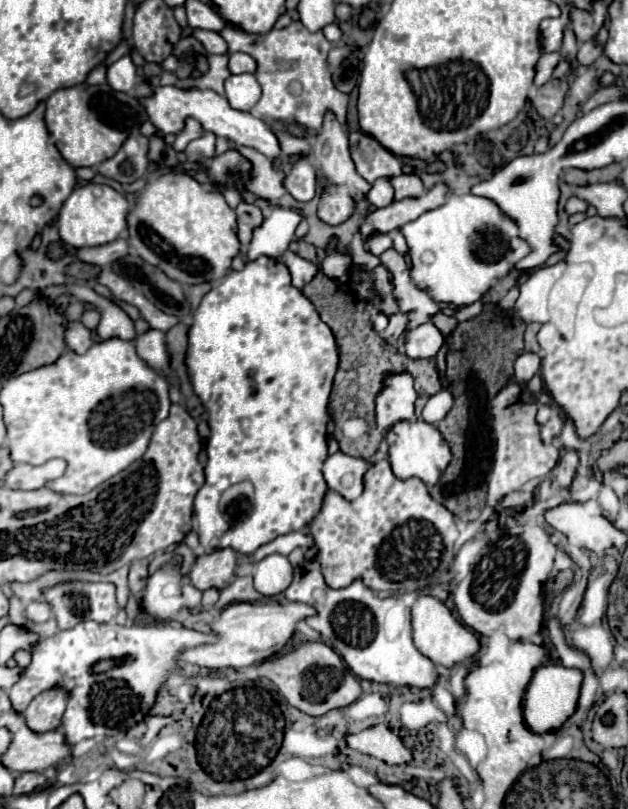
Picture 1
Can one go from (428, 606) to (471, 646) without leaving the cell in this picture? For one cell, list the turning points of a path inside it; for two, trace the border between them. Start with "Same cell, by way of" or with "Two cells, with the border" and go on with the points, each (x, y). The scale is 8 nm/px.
Same cell, by way of (446, 630)

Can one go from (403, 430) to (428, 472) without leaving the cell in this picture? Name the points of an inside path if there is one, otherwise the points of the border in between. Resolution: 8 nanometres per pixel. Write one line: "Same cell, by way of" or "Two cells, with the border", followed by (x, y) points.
Same cell, by way of (416, 451)

